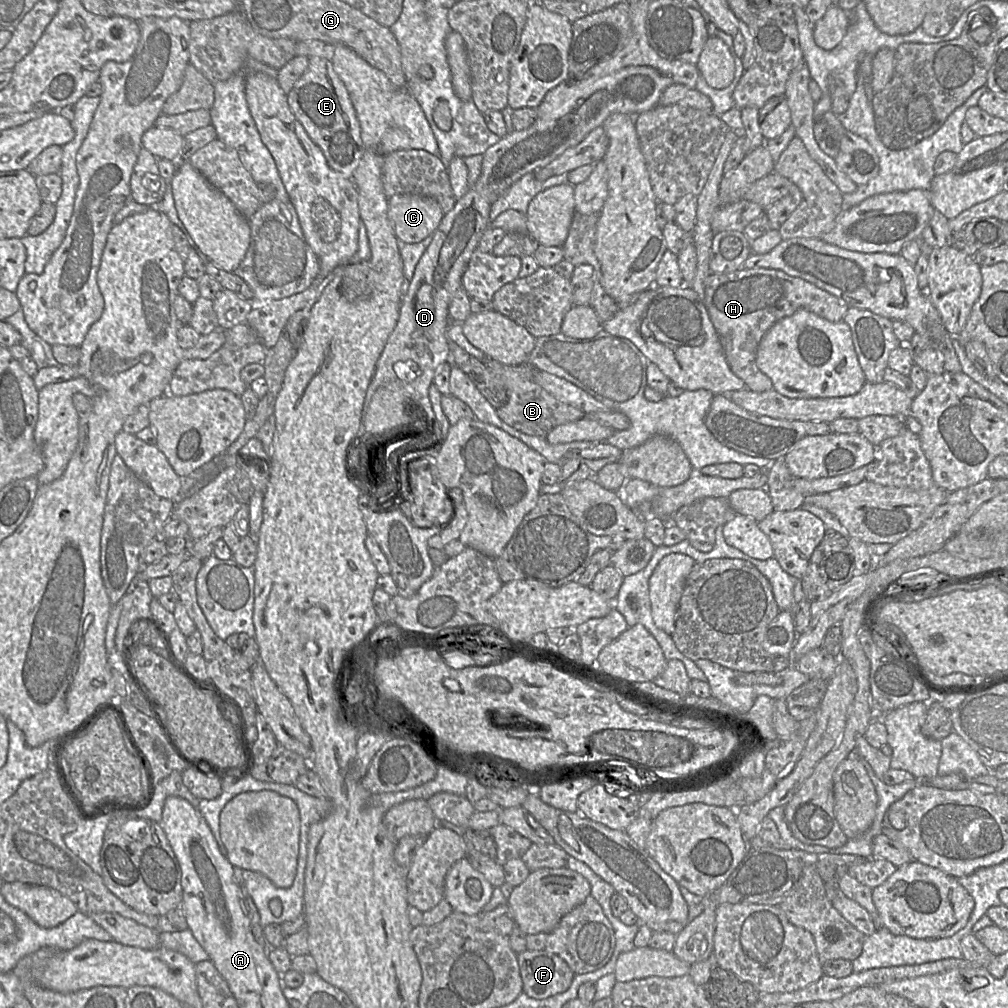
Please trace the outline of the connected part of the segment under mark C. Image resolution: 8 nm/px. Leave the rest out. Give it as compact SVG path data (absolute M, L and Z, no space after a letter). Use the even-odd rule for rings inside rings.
M395 194L388 198L388 218L397 239L405 243L419 243L433 235L444 215L431 197Z

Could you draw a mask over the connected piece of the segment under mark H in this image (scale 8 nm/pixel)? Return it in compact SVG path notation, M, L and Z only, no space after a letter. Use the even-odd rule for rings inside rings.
M770 268L711 273L705 281L703 301L730 369L743 380L745 388L754 392L773 388L770 378L756 365L756 353L762 337L777 321L804 309L830 322L840 322L849 308L843 299L814 284Z

